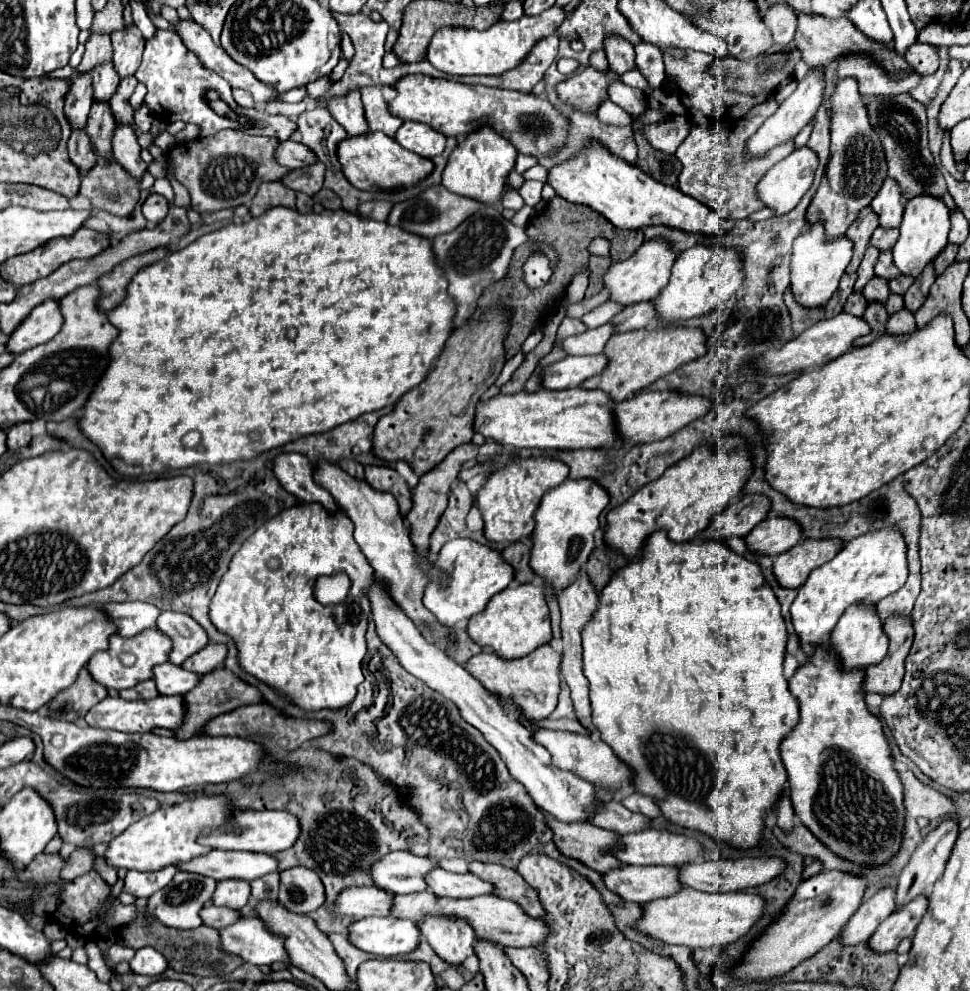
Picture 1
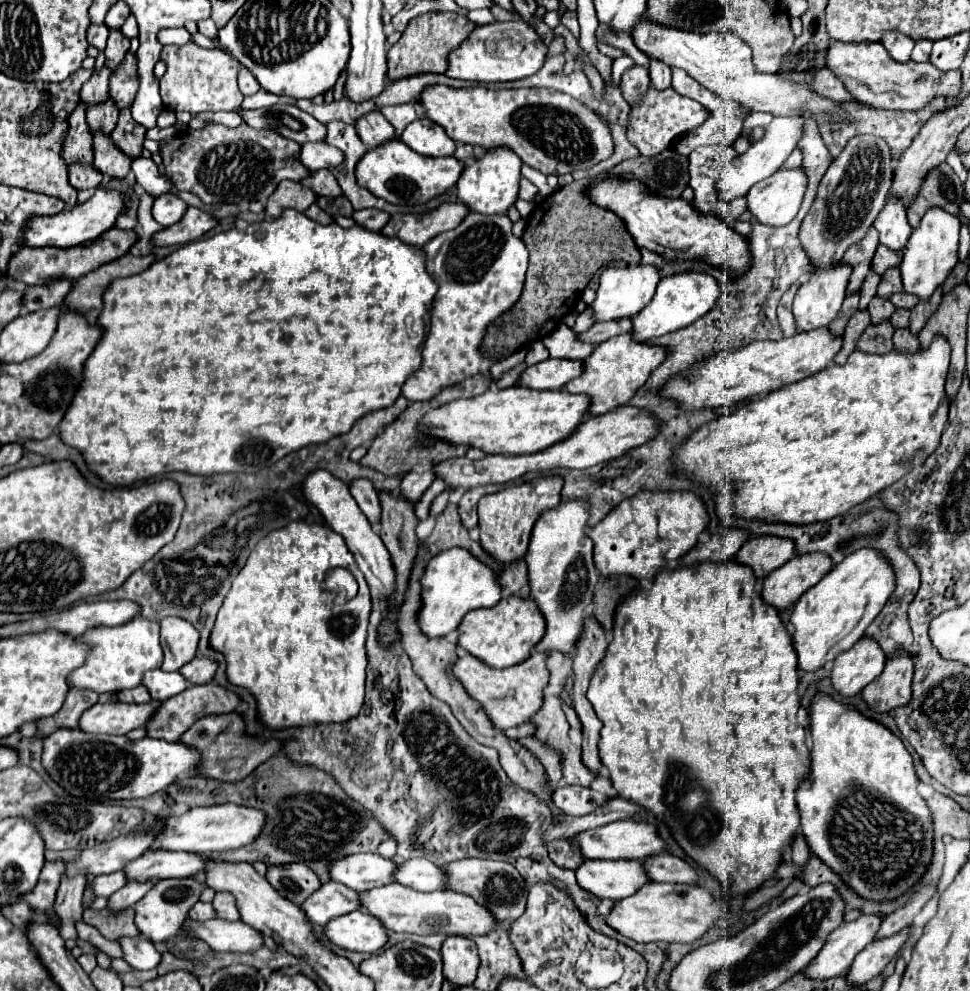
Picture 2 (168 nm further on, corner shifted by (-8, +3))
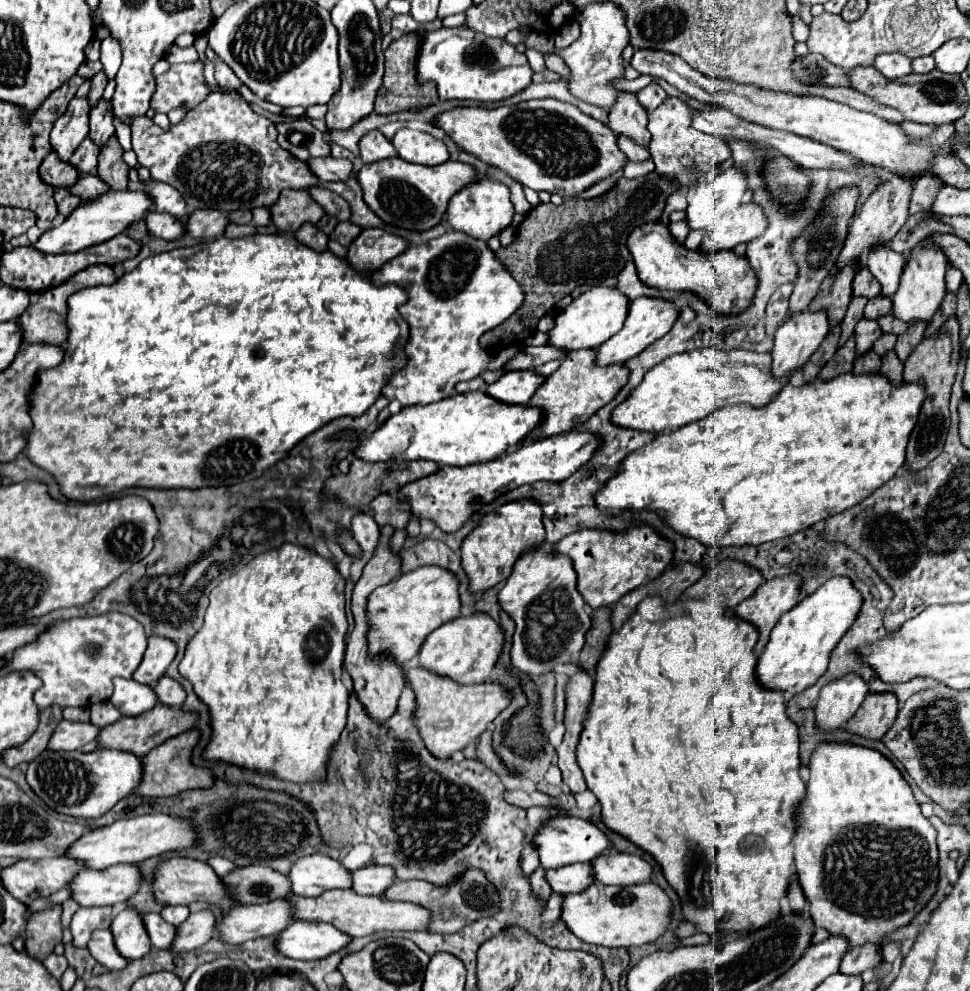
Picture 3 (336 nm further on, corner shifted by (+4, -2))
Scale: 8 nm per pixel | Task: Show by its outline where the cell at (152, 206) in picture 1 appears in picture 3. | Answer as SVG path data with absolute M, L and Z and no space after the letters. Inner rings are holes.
M152 211L148 217L146 217L146 225L148 225L148 231L160 239L166 239L166 241L176 241L180 239L184 233L186 233L186 227L184 227L184 221L182 219L176 219L168 213L158 213L158 211Z

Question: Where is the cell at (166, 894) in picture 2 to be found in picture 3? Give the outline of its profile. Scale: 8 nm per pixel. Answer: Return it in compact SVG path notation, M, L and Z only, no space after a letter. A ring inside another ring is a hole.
M124 909L120 911L110 925L116 949L120 951L120 955L124 955L124 959L134 961L144 957L150 949L152 943L144 931L140 913L136 909Z

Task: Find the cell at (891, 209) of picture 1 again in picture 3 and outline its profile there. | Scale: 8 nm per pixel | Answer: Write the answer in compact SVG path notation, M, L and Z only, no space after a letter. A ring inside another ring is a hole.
M890 247L872 249L866 257L868 271L878 279L882 285L882 295L892 297L896 293L896 287L900 285L900 275L904 271L904 255L894 253Z

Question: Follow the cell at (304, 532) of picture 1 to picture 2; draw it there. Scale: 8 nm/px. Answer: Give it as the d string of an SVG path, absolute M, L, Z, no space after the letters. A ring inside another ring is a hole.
M300 518L296 522L290 522L288 526L280 528L280 530L272 530L268 536L264 536L252 550L252 554L248 556L244 568L238 572L238 576L232 582L230 592L226 594L226 600L218 612L216 624L212 628L212 636L210 636L210 646L214 650L220 650L226 656L228 662L228 678L232 684L244 686L248 688L254 698L258 700L258 716L260 720L270 726L270 728L288 728L288 726L306 726L306 724L318 724L318 722L346 722L350 718L354 718L358 714L358 710L362 708L364 702L364 682L366 682L366 666L368 666L368 656L366 656L366 628L368 628L368 618L370 618L370 610L372 610L372 600L370 600L370 590L368 584L364 582L364 576L360 574L360 568L356 566L350 550L344 544L344 538L340 538L340 534L336 534L326 522L322 520L314 520L308 522L306 518ZM334 568L346 568L354 574L354 578L358 580L358 594L356 598L348 600L342 606L334 606L330 602L330 596L322 594L322 582L328 570Z

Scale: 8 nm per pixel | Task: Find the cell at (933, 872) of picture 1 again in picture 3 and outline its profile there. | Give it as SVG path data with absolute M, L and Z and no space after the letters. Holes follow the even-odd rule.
M862 945L848 951L840 963L842 975L862 975L864 971L872 971L882 961L882 953L878 945Z

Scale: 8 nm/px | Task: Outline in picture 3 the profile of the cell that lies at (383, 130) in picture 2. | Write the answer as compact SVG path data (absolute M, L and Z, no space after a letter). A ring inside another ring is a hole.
M370 131L360 139L360 157L364 163L376 163L382 159L398 157L398 153L380 131Z

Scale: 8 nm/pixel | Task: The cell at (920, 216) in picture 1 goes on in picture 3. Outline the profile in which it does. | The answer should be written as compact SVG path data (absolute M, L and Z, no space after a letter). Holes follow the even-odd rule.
M924 239L918 247L914 247L912 257L904 267L900 289L892 297L894 317L904 323L914 323L914 321L930 323L934 313L940 309L940 303L946 295L946 281L944 281L946 269L948 269L948 261L946 261L944 251L940 247L936 247L930 239ZM922 245L926 245L926 247L922 247Z

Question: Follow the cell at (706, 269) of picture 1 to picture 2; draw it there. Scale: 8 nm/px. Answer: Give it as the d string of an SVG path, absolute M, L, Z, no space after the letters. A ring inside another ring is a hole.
M690 270L690 272L678 272L672 276L666 276L660 280L652 302L640 314L636 314L636 318L632 318L634 322L632 334L636 336L638 342L646 342L654 336L662 336L662 334L686 328L694 320L708 314L708 310L716 306L718 298L720 298L720 284L716 278L712 278L706 272Z

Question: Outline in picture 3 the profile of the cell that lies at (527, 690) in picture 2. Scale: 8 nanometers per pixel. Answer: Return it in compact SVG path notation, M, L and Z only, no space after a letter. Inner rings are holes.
M402 667L406 681L410 683L416 709L414 709L414 725L424 739L424 745L436 759L446 759L454 751L462 751L468 743L476 741L482 731L486 731L488 723L510 703L510 695L496 683L480 683L480 685L458 685L446 677L432 675L422 667Z

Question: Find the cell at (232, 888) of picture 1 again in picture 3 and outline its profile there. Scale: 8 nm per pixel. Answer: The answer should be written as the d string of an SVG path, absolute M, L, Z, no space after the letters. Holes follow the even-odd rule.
M198 911L190 913L190 917L176 929L176 939L168 951L172 953L188 953L202 947L206 941L212 939L216 917L212 911Z

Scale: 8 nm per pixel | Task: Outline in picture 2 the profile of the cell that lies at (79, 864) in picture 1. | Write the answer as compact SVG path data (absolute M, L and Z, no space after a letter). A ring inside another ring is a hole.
M78 874L76 878L62 878L60 888L56 892L56 902L54 902L54 912L60 916L62 926L60 934L64 940L68 938L78 938L74 924L82 920L82 892L86 886L84 874Z

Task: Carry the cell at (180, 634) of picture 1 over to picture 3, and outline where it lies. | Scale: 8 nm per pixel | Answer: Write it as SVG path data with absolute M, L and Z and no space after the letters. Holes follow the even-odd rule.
M150 637L144 659L142 659L138 671L132 675L132 679L142 685L154 687L156 681L164 675L164 671L172 663L174 655L176 655L174 641L170 641L166 637Z

